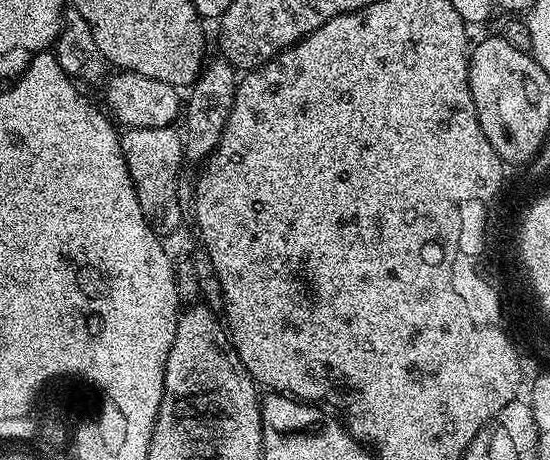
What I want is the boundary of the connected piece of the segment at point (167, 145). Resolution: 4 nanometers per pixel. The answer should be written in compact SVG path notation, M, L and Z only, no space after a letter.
M176 128L125 129L120 134L123 159L139 195L146 223L158 235L173 235L181 225L181 163L183 164L183 137Z

